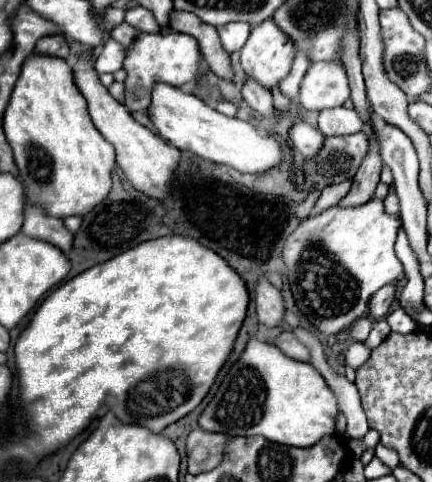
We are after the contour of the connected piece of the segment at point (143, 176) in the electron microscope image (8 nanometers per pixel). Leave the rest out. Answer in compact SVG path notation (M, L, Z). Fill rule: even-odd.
M69 41L69 45L75 55L75 63L71 65L75 85L89 103L89 115L91 115L95 127L115 147L117 165L123 169L125 177L133 183L133 187L137 191L141 191L149 197L159 197L159 199L165 197L169 193L169 187L171 187L169 181L171 181L173 169L177 167L177 161L181 157L181 151L177 147L169 145L167 141L163 141L161 137L157 137L155 133L151 133L141 123L137 123L131 117L131 113L119 101L115 101L111 97L107 87L99 81L99 75L95 71L95 55L91 49L79 45L77 41Z

